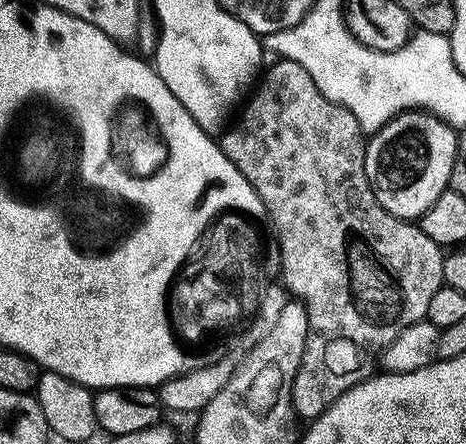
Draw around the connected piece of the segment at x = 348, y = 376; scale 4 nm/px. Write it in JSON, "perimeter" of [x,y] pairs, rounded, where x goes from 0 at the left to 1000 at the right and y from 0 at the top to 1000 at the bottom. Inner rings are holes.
{"perimeter":[[[594,137],[594,144],[575,160],[577,153],[558,171],[556,185],[541,207],[541,214],[545,212],[543,225],[534,234],[530,234],[532,230],[524,234],[528,241],[526,252],[517,259],[517,270],[491,297],[485,293],[472,306],[476,313],[470,313],[470,329],[474,342],[496,363],[496,372],[504,372],[504,381],[513,381],[513,390],[521,390],[521,399],[530,399],[530,408],[547,426],[547,435],[556,435],[558,457],[573,462],[575,500],[590,523],[592,545],[597,550],[603,545],[603,619],[612,626],[603,628],[618,662],[631,676],[652,682],[663,707],[659,786],[642,840],[629,860],[629,910],[648,946],[676,948],[685,939],[693,939],[727,903],[727,894],[736,894],[747,881],[768,872],[773,863],[783,863],[811,842],[813,811],[824,802],[826,788],[839,777],[848,777],[848,768],[867,745],[882,741],[893,727],[910,727],[918,721],[925,678],[931,676],[933,660],[942,660],[942,651],[955,644],[957,568],[942,552],[933,552],[933,543],[925,543],[925,534],[916,534],[916,525],[908,525],[893,500],[858,493],[830,480],[830,471],[822,471],[813,444],[805,444],[783,378],[788,302],[773,286],[766,259],[751,243],[693,218],[685,191],[676,191],[676,182],[667,182],[667,164],[659,164],[659,155],[650,155],[650,146]]]}

